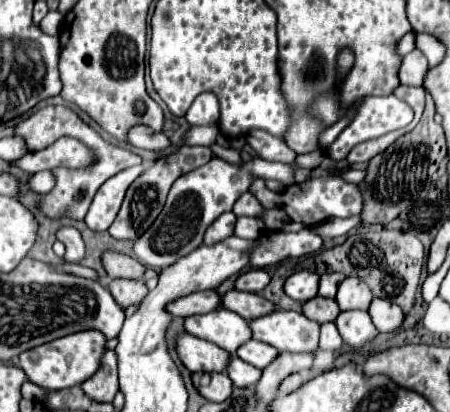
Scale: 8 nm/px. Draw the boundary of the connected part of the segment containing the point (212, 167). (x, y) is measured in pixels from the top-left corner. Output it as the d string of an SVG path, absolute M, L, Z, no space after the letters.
M313 150L309 154L301 154L295 158L293 164L283 164L283 162L267 162L261 158L255 158L253 162L247 162L245 166L233 166L221 158L211 158L203 168L197 168L195 172L189 172L175 180L175 184L169 190L167 204L153 222L153 226L141 234L141 238L133 240L131 252L133 256L143 262L149 268L159 268L165 270L167 266L175 264L179 258L187 256L195 248L203 244L205 230L225 212L231 212L233 204L237 198L247 192L251 178L263 178L263 180L277 180L283 186L295 184L295 172L299 168L315 170L327 154L323 150Z

